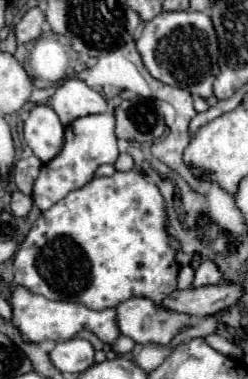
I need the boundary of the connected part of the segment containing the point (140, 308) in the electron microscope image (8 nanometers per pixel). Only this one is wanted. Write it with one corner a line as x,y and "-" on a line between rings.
143,297
127,299
127,301
119,303
115,307
115,311
117,311
117,327
119,327
121,335
131,337
135,343
167,345
183,327
191,325
189,315
175,313
175,311
169,311
169,309
161,309
161,307
157,307
157,303
153,303
151,299
143,299

